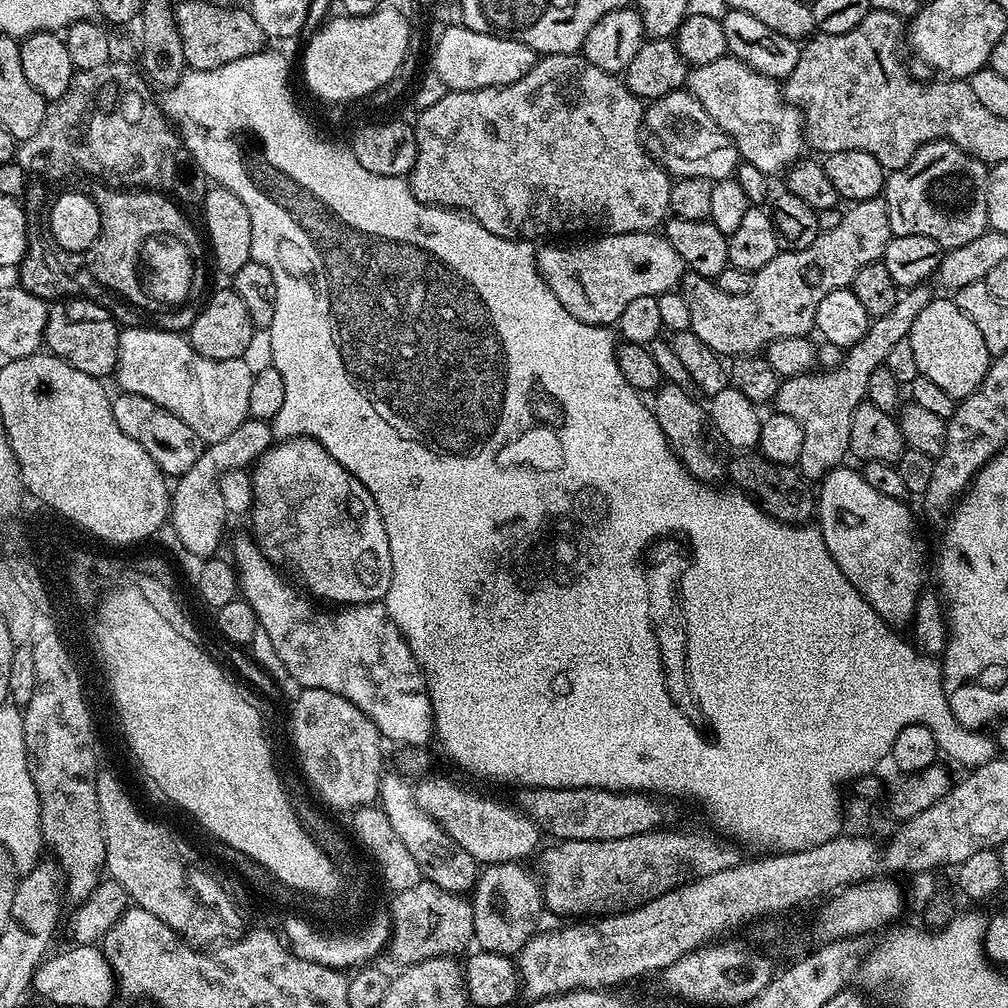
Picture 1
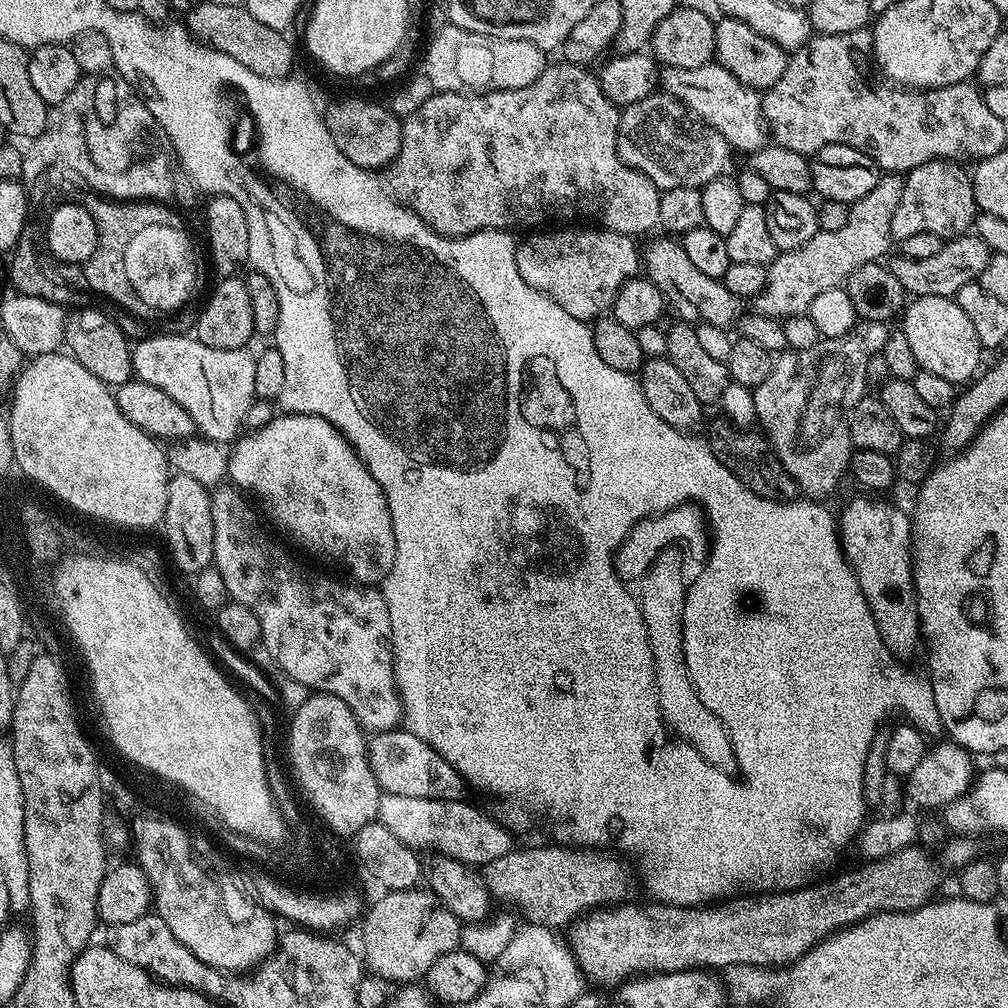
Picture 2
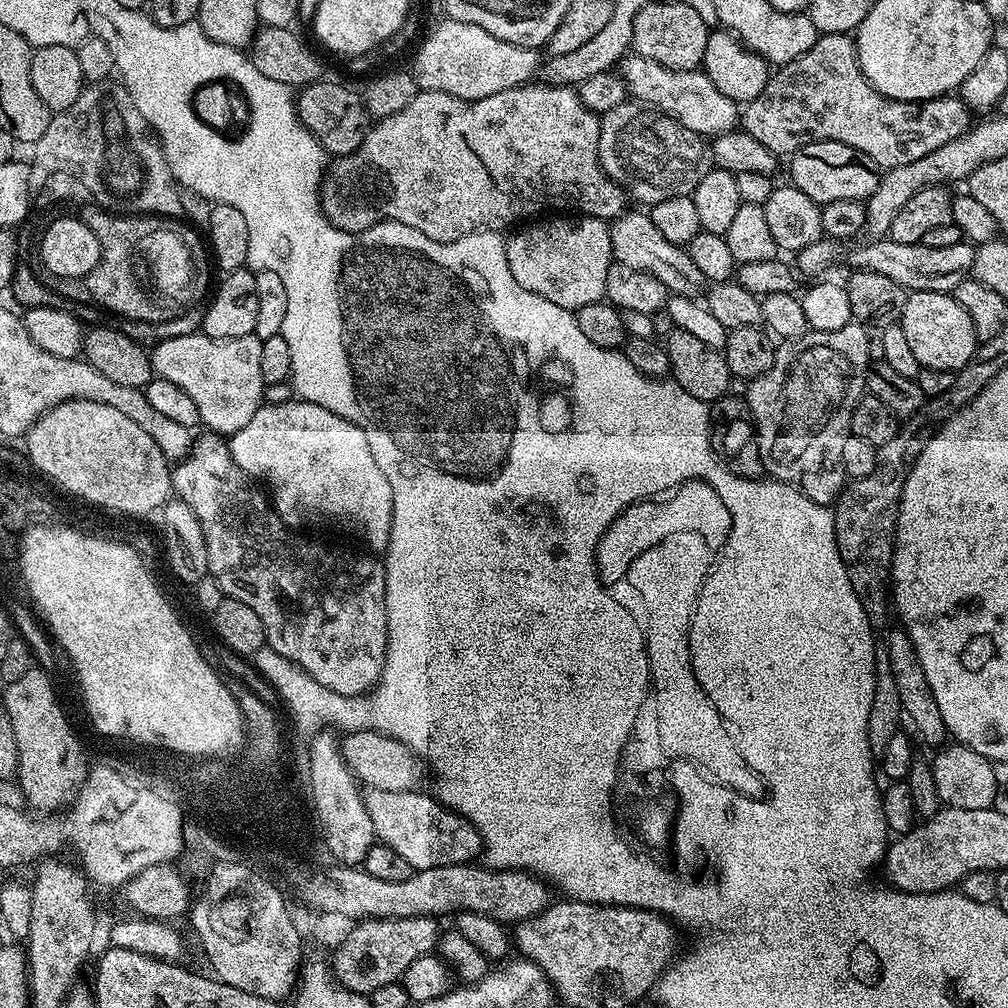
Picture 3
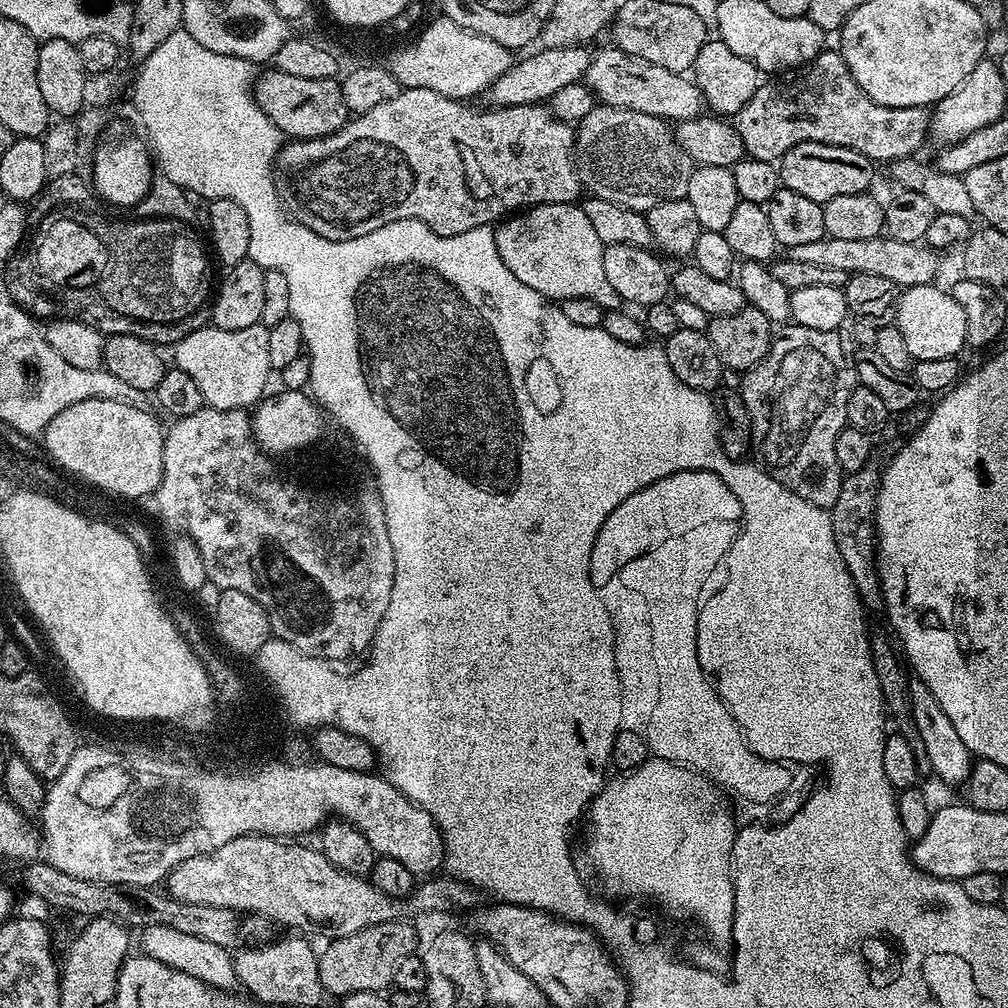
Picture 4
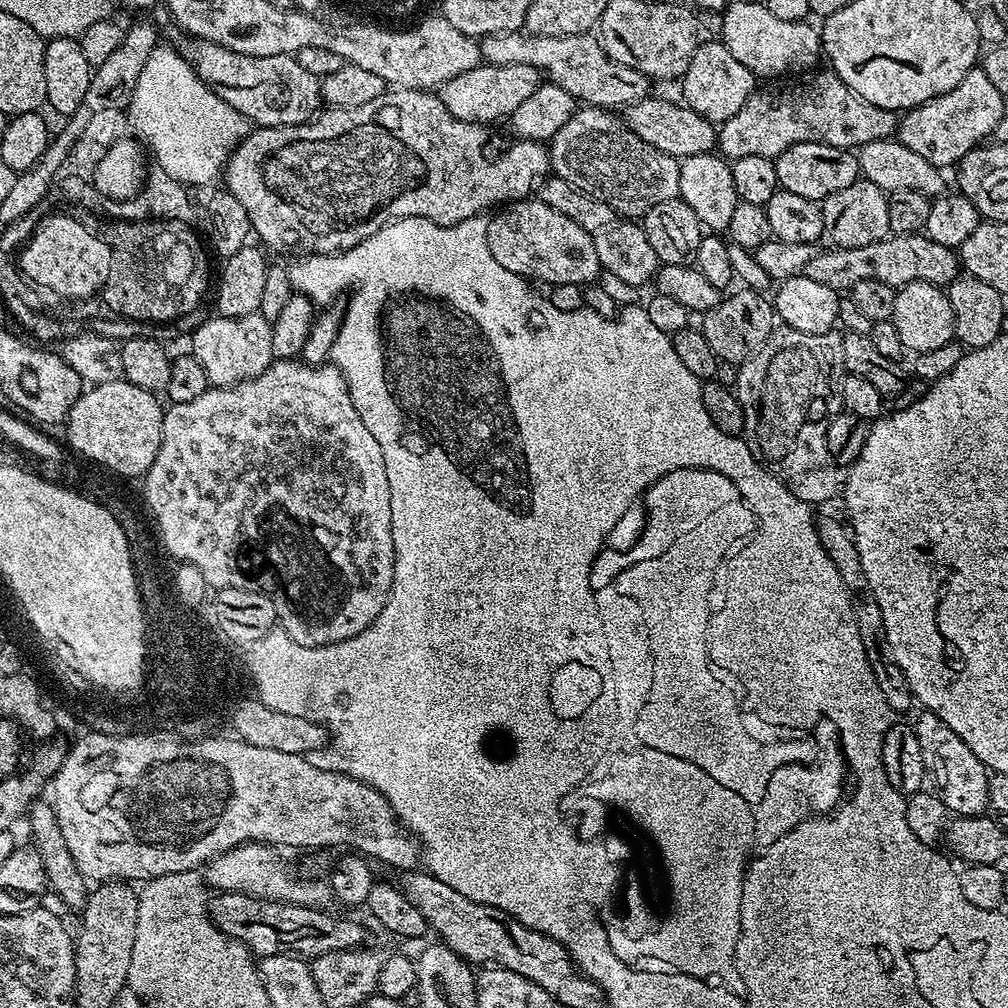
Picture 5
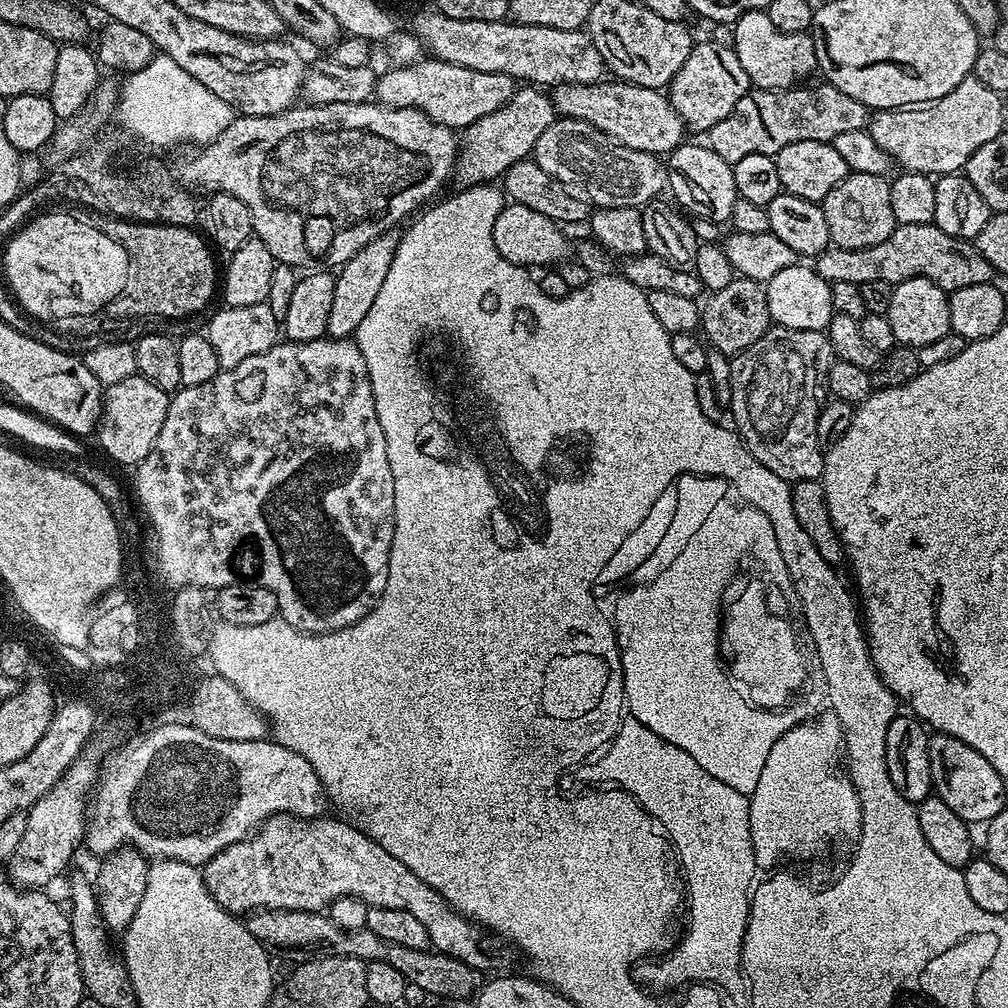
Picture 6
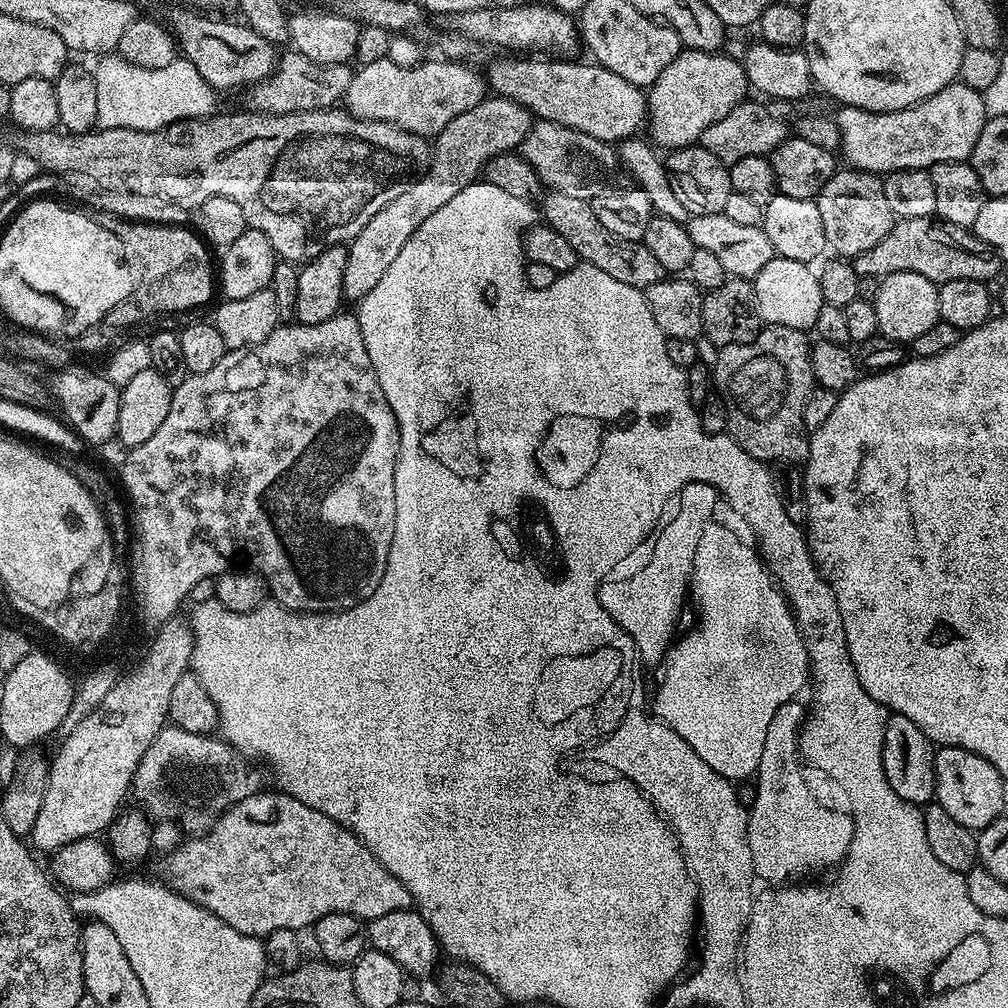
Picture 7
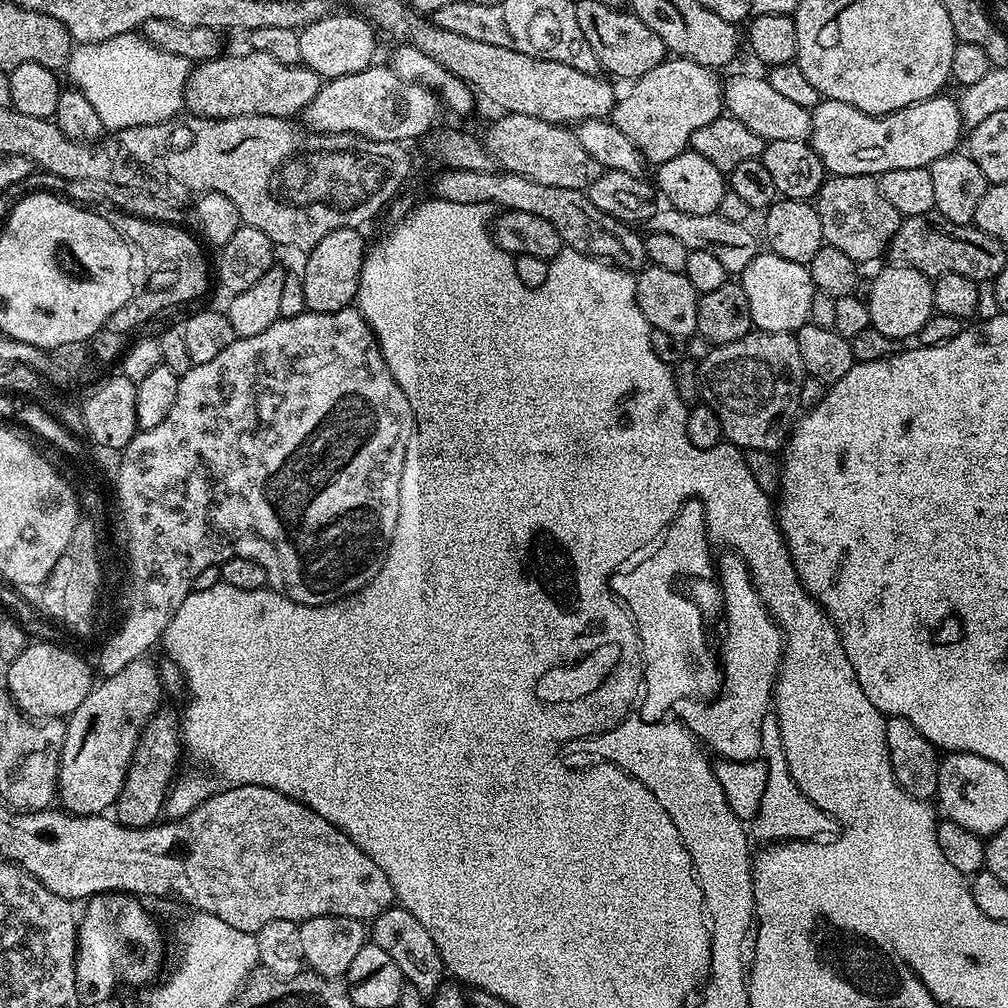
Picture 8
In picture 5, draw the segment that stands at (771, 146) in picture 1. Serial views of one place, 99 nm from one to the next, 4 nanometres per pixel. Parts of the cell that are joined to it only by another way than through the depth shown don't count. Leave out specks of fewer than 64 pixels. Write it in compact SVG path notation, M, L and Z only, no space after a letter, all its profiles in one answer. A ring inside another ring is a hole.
M495 32L479 41L486 64L525 64L534 66L551 83L562 86L581 105L620 110L649 95L650 81L638 70L611 60L595 35L534 36L518 32Z

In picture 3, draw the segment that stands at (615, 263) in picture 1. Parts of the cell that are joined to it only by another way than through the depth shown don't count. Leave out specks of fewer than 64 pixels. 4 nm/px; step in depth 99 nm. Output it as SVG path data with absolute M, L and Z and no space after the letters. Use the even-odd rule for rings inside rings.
M560 214L551 218L553 220L540 218L525 223L511 233L512 237L507 237L504 253L506 262L510 262L510 274L514 274L514 282L530 290L530 294L538 294L546 298L546 302L554 302L554 306L562 306L566 312L575 312L582 306L601 303L605 299L606 275L614 262L607 221L592 216L571 218Z

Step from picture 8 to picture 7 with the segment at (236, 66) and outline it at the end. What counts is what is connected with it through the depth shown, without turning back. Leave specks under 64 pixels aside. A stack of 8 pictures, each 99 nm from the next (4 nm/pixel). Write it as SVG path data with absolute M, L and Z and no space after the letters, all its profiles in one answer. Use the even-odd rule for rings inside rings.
M289 51L289 56L279 57L276 69L265 80L251 85L248 100L253 109L270 114L309 112L339 105L347 97L353 69L348 64L319 64L299 52Z

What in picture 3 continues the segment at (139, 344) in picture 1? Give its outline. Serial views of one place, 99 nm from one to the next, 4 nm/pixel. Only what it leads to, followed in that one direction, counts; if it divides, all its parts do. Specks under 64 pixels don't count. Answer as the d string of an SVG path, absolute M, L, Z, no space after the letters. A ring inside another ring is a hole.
M203 334L170 338L166 342L155 345L151 349L152 370L159 379L174 382L174 386L182 386L190 398L194 398L194 406L198 406L200 424L216 434L231 434L242 430L250 418L260 409L264 399L264 379L262 378L262 346L264 341L254 334L242 338L222 338L215 340Z

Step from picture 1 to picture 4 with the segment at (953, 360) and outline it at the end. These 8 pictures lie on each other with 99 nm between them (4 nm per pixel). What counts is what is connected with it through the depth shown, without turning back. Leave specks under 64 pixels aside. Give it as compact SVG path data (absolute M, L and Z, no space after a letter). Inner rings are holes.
M939 283L910 286L899 293L899 299L894 309L894 323L902 330L902 339L909 348L913 361L926 358L959 357L960 351L965 351L966 314L962 306L954 302L951 291L947 287L939 288Z

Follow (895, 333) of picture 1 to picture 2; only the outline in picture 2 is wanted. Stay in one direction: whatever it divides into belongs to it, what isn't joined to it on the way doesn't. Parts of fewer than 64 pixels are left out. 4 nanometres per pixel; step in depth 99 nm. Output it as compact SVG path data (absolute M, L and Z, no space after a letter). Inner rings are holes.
M860 320L844 336L833 340L821 339L813 348L801 352L785 350L775 357L766 382L753 391L754 410L759 427L764 427L782 467L788 471L787 479L808 498L824 498L840 484L852 463L852 439L850 438L850 414L854 406L866 394L869 387L866 366L870 358L881 355L886 346L889 325L882 321Z

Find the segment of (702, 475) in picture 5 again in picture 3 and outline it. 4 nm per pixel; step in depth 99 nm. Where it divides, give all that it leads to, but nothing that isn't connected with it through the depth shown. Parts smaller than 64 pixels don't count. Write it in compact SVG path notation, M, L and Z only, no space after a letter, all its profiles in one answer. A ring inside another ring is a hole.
M687 480L671 494L663 498L649 498L632 504L602 534L596 547L596 569L600 572L600 583L605 589L620 578L626 570L628 560L634 558L644 548L652 546L670 532L682 532L686 528L726 528L732 529L732 515L726 510L726 502L718 498L718 490L704 480Z

